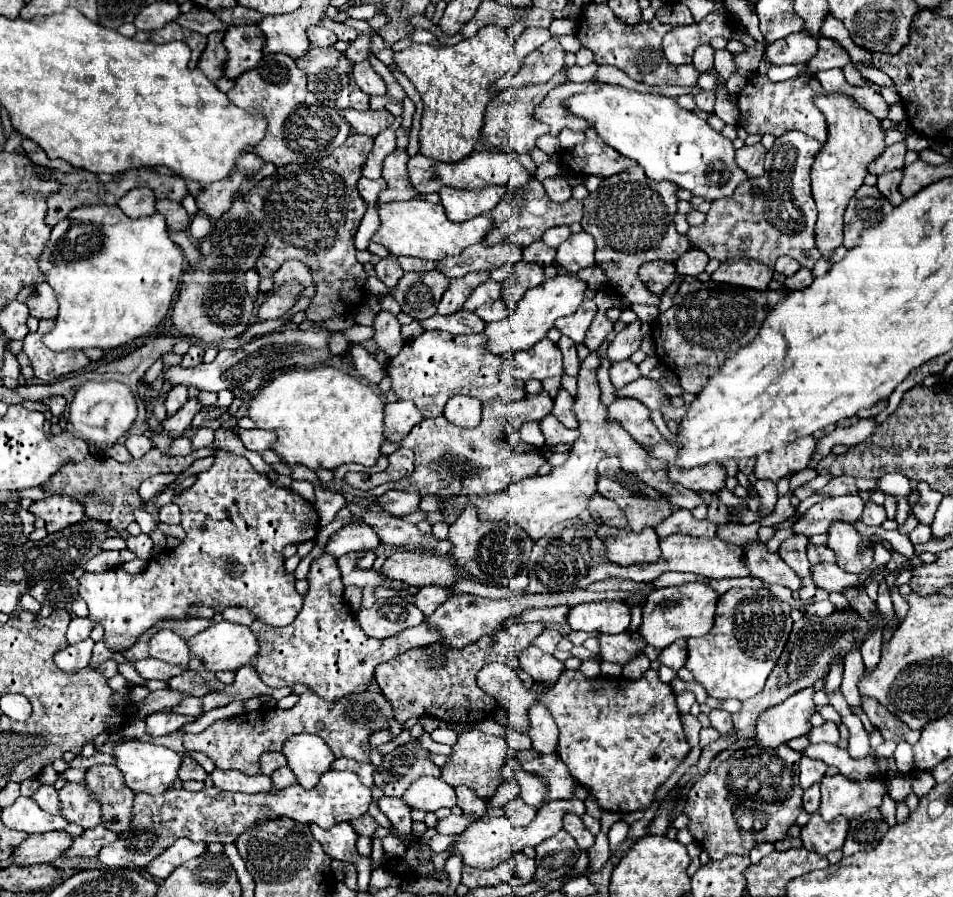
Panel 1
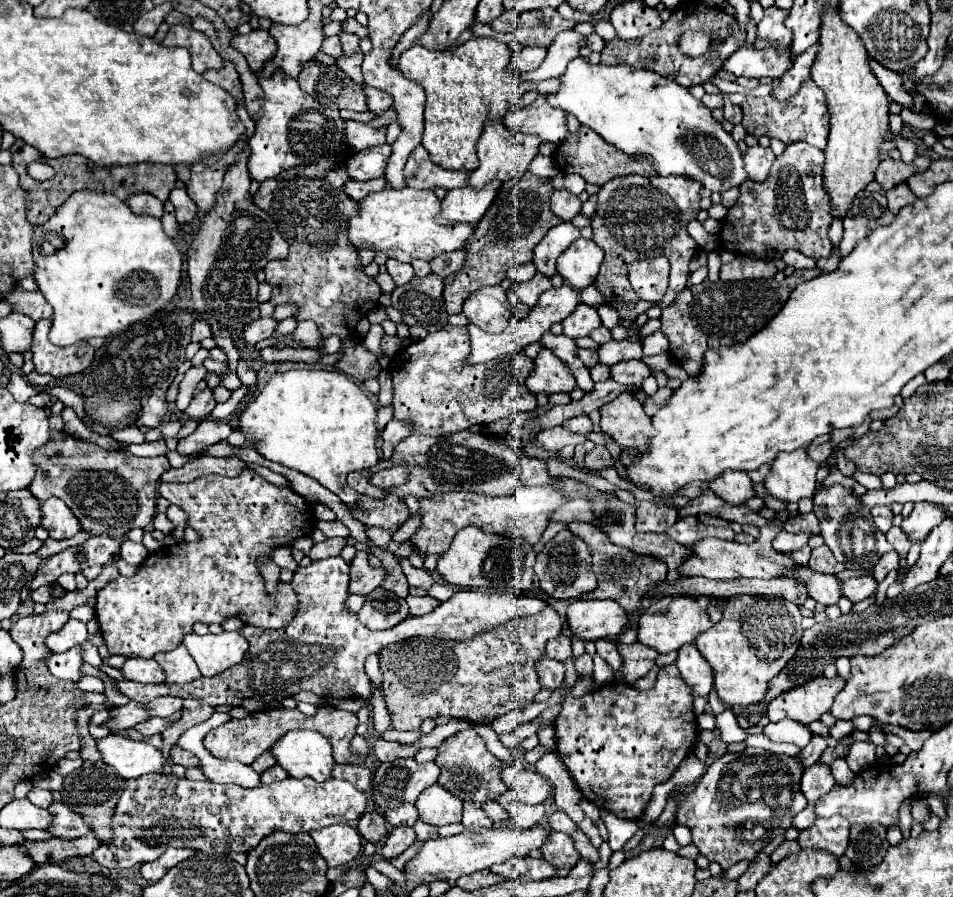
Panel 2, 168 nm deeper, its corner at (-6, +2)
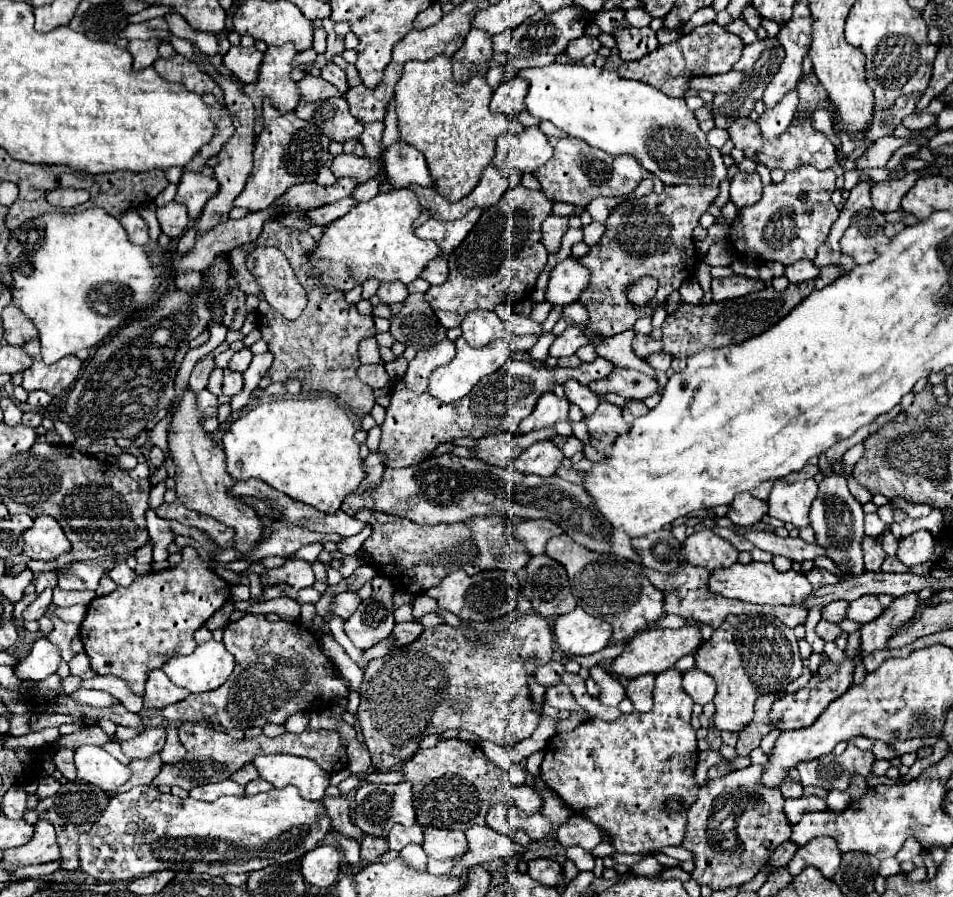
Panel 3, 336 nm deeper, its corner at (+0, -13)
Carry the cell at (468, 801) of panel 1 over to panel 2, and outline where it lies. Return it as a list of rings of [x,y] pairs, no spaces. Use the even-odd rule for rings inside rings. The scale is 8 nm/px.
[[[465,802],[465,810],[463,810],[463,826],[465,830],[479,830],[485,826],[491,826],[493,822],[485,816],[483,808],[477,808],[473,802]]]

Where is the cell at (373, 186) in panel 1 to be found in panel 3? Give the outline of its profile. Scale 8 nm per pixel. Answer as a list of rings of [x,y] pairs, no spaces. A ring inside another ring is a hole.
[[[347,197],[347,199],[339,199],[339,201],[335,201],[335,203],[331,203],[331,205],[311,209],[311,211],[307,211],[307,217],[309,217],[315,225],[325,227],[325,225],[329,225],[331,221],[335,221],[335,219],[343,217],[345,213],[349,213],[355,205],[357,205],[357,201],[351,199],[351,197]]]

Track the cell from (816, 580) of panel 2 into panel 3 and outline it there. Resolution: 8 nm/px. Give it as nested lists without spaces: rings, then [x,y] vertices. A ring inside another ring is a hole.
[[[833,601],[833,603],[829,603],[829,605],[825,607],[823,619],[831,621],[831,623],[841,623],[841,621],[845,621],[845,617],[847,617],[847,607],[849,607],[847,601]]]

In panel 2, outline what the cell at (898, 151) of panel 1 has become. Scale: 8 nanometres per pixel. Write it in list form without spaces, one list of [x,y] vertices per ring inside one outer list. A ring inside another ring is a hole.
[[[917,156],[911,164],[905,164],[903,160],[883,160],[875,172],[875,180],[885,188],[893,188],[895,184],[899,182],[905,182],[911,174],[917,174],[917,172],[923,172],[927,166],[929,166],[931,158],[925,158],[925,156]]]

